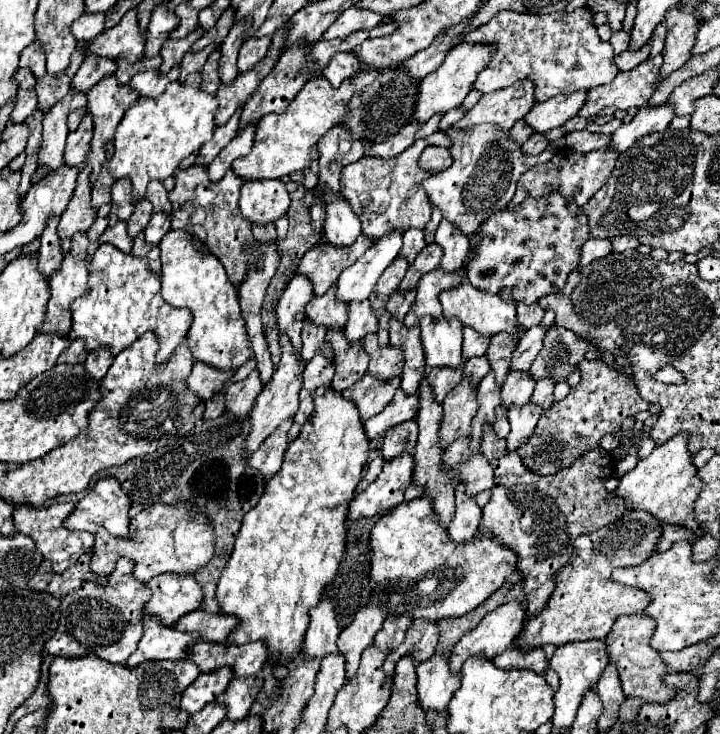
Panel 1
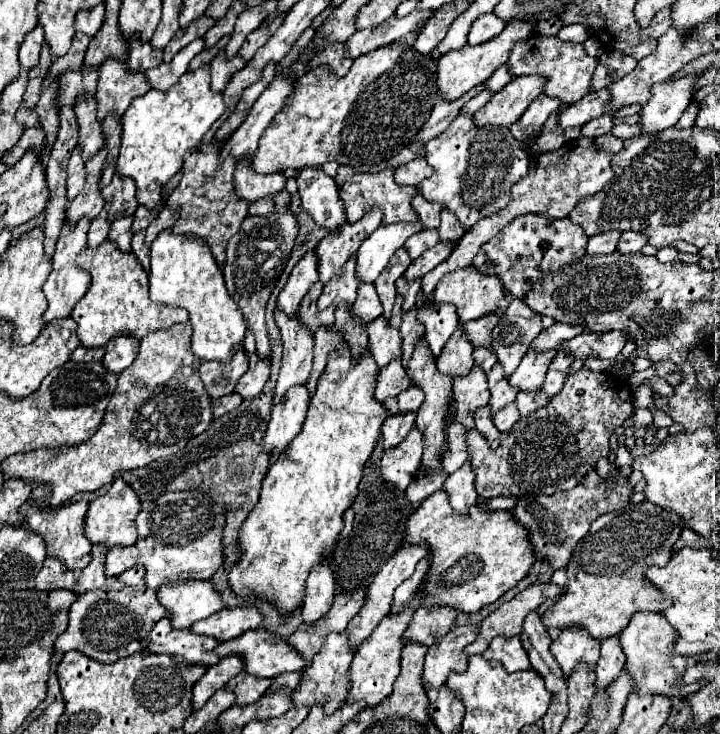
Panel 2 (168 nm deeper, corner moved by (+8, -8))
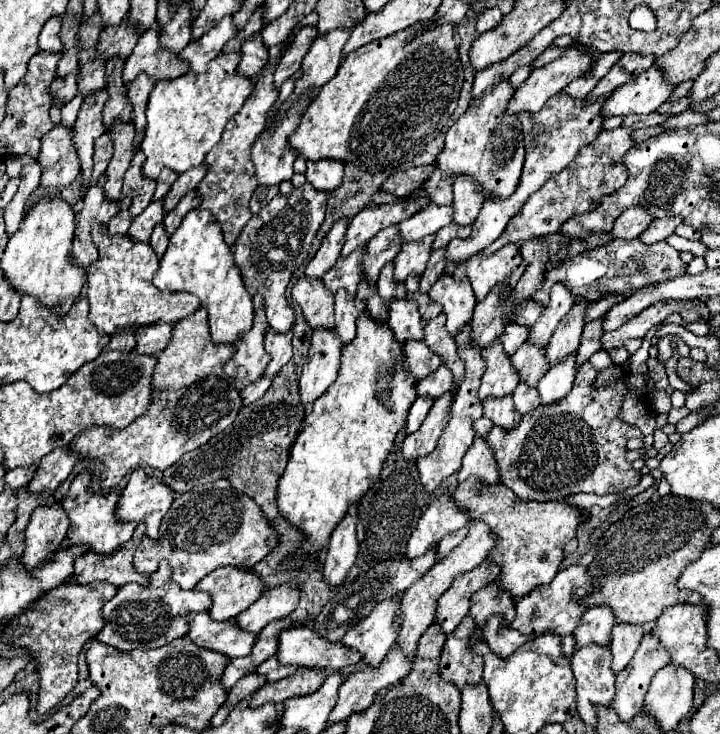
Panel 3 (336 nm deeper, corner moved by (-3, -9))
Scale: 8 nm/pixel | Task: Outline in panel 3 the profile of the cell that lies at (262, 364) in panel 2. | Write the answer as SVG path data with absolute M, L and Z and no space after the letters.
M269 330L265 336L265 348L271 354L271 362L265 370L265 376L275 376L293 356L293 348L291 348L291 340L293 340L293 330L281 334L275 330Z

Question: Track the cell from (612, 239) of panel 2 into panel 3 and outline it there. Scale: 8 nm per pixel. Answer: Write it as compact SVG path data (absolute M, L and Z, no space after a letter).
M631 206L627 208L619 220L615 220L613 226L613 236L623 238L623 240L633 240L639 238L639 234L653 222L653 216L647 212L643 206Z

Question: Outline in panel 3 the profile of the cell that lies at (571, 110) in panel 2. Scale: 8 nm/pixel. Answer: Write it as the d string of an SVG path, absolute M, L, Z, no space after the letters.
M651 66L647 72L635 76L625 86L617 88L607 98L605 116L627 116L627 114L651 114L657 110L675 90L675 84L669 84L663 78L661 68Z

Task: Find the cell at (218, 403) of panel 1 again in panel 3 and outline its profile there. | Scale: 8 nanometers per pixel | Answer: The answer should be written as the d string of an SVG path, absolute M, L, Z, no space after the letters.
M267 376L257 378L251 386L247 386L247 388L241 392L241 394L243 394L243 404L251 404L251 402L259 400L259 398L265 394L265 390L271 386L271 382L273 382L273 378L267 378Z

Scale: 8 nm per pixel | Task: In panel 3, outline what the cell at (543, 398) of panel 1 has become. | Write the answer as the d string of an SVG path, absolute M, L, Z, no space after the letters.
M603 316L599 320L589 322L583 330L583 338L581 338L581 344L579 344L579 350L577 350L577 364L579 366L585 364L591 354L601 350L601 336L605 334L605 330L601 326L601 320L603 320Z

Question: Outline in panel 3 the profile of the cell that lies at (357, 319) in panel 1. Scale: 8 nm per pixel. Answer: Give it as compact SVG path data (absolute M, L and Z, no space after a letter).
M389 262L389 264L381 270L381 276L379 276L379 280L377 280L379 296L381 296L385 302L395 300L397 294L399 294L399 284L401 284L401 282L395 282L395 278L393 278L393 262Z

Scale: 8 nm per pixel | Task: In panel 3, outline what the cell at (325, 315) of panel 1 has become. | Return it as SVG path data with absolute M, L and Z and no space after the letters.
M399 226L383 228L379 234L375 234L367 244L367 254L363 258L363 276L371 282L377 282L381 268L387 262L393 262L395 256L401 250L401 238L399 238Z

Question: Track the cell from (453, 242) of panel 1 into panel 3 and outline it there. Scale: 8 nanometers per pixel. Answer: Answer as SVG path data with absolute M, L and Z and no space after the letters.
M459 174L459 176L455 176L453 194L455 194L455 200L453 200L453 208L455 208L453 222L457 222L459 226L473 224L477 214L479 214L479 210L481 210L481 206L483 206L483 200L485 200L481 184L471 176Z

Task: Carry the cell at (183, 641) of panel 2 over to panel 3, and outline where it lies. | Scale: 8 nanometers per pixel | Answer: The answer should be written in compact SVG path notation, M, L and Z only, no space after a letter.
M207 612L191 614L187 616L187 620L191 620L191 632L187 634L187 638L203 648L225 654L227 658L247 656L257 642L257 634L239 628L235 620L217 622L211 620Z

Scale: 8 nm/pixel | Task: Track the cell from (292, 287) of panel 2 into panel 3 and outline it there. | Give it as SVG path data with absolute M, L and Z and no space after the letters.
M341 218L331 226L327 236L323 238L321 248L317 250L313 260L307 264L307 270L305 270L307 278L321 278L323 272L327 272L327 268L331 268L335 260L341 256L347 224L349 224L349 218Z

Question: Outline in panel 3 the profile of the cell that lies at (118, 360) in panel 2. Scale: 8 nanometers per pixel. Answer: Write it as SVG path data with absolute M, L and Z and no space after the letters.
M159 322L153 326L139 326L135 330L137 332L135 350L143 352L143 354L163 352L163 348L167 346L167 342L171 338L171 328L173 328L173 324L167 324L167 322Z

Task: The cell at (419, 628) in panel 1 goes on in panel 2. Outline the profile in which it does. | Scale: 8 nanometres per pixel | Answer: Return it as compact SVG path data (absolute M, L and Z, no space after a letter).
M418 607L412 615L408 629L404 631L404 643L420 643L432 647L438 643L442 635L446 635L456 619L456 611L448 611L448 607L432 607L432 611Z

